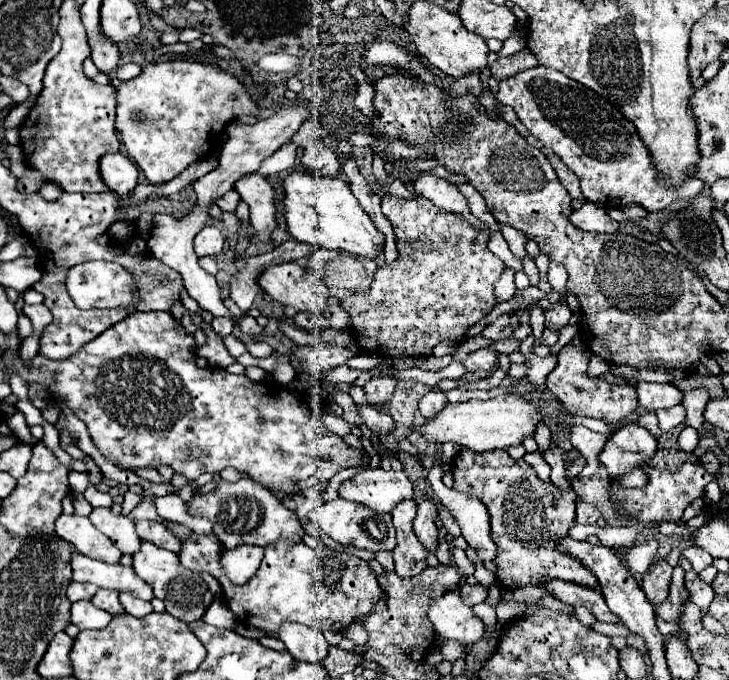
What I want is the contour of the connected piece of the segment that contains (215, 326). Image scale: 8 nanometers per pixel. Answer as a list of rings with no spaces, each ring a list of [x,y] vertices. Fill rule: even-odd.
[[[214,318],[214,320],[212,320],[212,330],[214,330],[216,334],[220,334],[220,338],[224,340],[226,336],[232,334],[232,330],[234,330],[234,322],[228,320],[228,318]]]

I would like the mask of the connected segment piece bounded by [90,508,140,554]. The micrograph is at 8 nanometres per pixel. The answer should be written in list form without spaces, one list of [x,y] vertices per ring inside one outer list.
[[[94,508],[90,520],[100,532],[108,534],[108,538],[124,554],[134,554],[140,548],[140,538],[134,530],[134,522],[130,516],[114,514],[110,508]]]

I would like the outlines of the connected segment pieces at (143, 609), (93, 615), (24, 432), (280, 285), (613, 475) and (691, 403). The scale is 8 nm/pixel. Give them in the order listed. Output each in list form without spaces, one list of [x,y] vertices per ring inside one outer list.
[[[118,594],[120,596],[120,602],[122,602],[122,606],[124,606],[124,610],[128,612],[128,614],[132,614],[132,616],[146,616],[146,614],[150,614],[152,612],[152,604],[150,602],[144,602],[144,600],[140,600],[140,598],[136,598],[136,596],[132,596],[132,594]]]
[[[82,600],[72,604],[72,624],[76,624],[80,630],[100,630],[106,628],[108,622],[112,620],[110,614],[104,610],[98,610],[90,600]]]
[[[18,410],[18,412],[14,412],[10,418],[8,418],[8,426],[18,434],[18,438],[22,440],[22,442],[32,442],[34,444],[34,438],[32,438],[32,434],[30,434],[30,430],[28,430],[28,424],[26,424],[26,420],[24,420],[24,414]]]
[[[296,262],[266,266],[258,276],[258,286],[282,306],[294,306],[300,312],[322,314],[326,308],[326,298],[314,292],[306,282],[306,270]]]
[[[626,422],[610,436],[610,440],[606,442],[604,452],[598,458],[606,466],[608,476],[616,486],[642,488],[648,482],[646,466],[654,458],[654,454],[656,454],[656,438],[646,428],[642,428],[642,426],[634,424],[634,422]]]
[[[690,390],[684,392],[682,406],[686,408],[686,426],[692,426],[698,430],[698,434],[704,432],[704,420],[702,420],[702,408],[708,404],[710,396],[704,390]]]

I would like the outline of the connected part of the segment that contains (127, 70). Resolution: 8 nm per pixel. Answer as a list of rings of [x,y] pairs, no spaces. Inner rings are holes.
[[[124,64],[124,66],[120,66],[118,68],[118,72],[116,72],[116,76],[124,82],[124,80],[130,80],[130,78],[134,78],[134,76],[138,76],[140,74],[140,66],[138,64]]]

